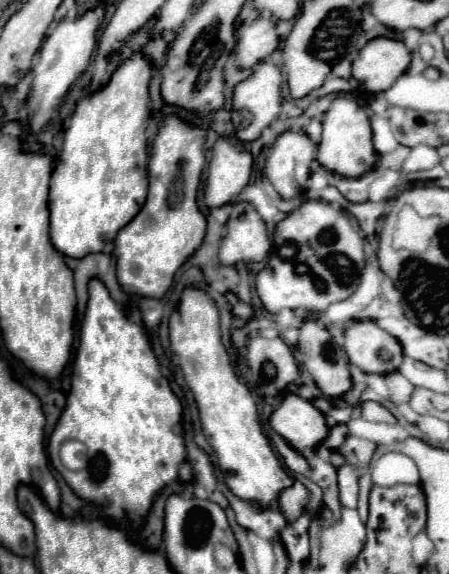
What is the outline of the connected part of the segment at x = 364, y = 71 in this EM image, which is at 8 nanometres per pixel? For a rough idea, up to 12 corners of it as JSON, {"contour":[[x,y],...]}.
{"contour":[[375,38],[353,62],[367,92],[383,92],[407,70],[401,40]]}

